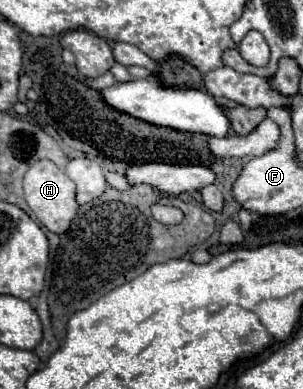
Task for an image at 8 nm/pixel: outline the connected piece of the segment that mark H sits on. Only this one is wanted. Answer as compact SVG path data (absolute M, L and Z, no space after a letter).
M38 160L28 168L28 172L22 178L22 196L26 198L34 220L41 226L46 226L48 230L56 234L64 234L76 216L78 202L76 202L76 186L72 180L64 174L62 168L58 168L52 160Z

